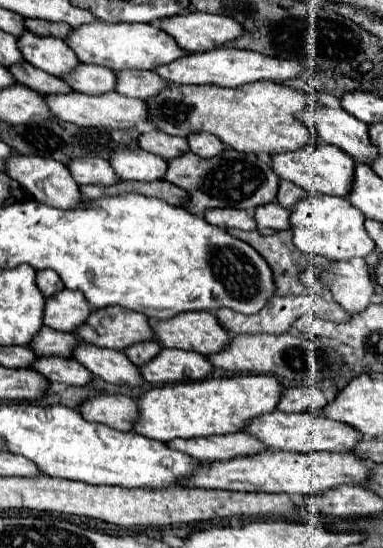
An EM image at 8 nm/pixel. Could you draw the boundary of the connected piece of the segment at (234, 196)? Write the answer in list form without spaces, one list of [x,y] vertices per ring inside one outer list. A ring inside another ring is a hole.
[[[226,148],[220,156],[210,160],[200,158],[192,152],[186,156],[178,156],[178,160],[170,160],[166,180],[190,192],[190,204],[186,204],[186,210],[194,214],[202,214],[208,208],[254,210],[276,200],[280,182],[280,178],[274,174],[272,166],[264,158],[234,152],[232,148]]]

